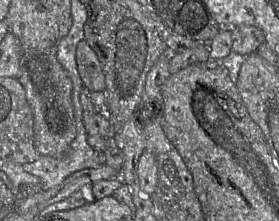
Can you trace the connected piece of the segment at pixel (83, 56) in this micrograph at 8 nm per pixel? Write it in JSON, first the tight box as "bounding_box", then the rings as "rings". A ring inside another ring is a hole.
{"bounding_box":[76,40,105,92],"rings":[[[86,40],[78,43],[76,48],[76,64],[84,87],[91,92],[105,92],[105,76],[101,64]]]}

